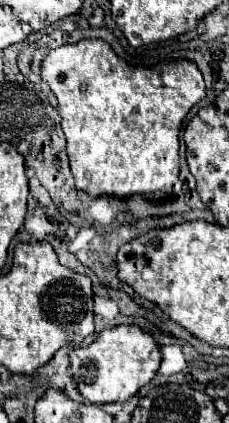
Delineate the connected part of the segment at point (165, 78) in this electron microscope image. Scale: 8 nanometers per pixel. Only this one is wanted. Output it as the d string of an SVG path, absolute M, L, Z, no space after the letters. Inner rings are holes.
M86 39L52 49L42 61L42 79L58 99L62 129L68 141L70 169L76 187L90 195L130 197L170 187L180 175L178 135L188 111L206 97L200 69L194 61L170 61L156 67L128 65L102 39Z

